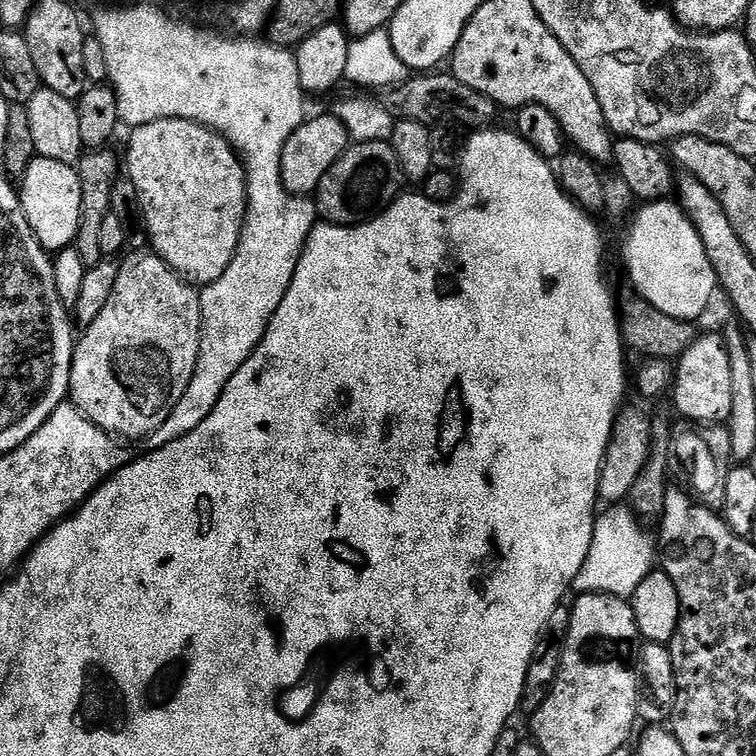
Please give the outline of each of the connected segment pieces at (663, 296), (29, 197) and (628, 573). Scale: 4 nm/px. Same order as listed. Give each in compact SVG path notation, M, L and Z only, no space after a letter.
M671 199L648 202L631 217L627 225L628 237L624 240L624 264L628 267L628 276L640 299L648 300L662 314L673 316L675 320L699 321L699 316L708 308L712 295L717 295L716 275L710 266L710 258L702 250L702 238L686 218L679 203Z
M37 156L30 162L26 174L19 181L18 195L22 210L26 214L26 222L45 252L55 254L63 248L75 245L76 235L80 229L82 186L80 173L73 165Z
M612 506L604 511L596 517L590 554L586 554L586 562L582 562L582 570L578 570L571 591L576 594L601 592L603 596L631 598L634 590L642 586L642 578L654 571L658 560L654 540L640 529L641 521L627 507Z

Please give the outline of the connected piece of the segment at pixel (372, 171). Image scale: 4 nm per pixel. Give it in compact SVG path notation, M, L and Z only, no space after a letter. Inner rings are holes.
M389 141L353 143L328 170L314 193L317 217L340 228L357 228L384 213L401 195L406 181Z

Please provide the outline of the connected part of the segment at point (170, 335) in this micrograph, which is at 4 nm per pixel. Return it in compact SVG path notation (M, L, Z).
M151 250L129 251L119 266L118 282L114 282L110 302L106 302L92 325L83 329L84 337L75 341L68 391L71 403L104 432L116 438L148 438L170 418L192 381L200 357L200 292L181 280L170 265Z

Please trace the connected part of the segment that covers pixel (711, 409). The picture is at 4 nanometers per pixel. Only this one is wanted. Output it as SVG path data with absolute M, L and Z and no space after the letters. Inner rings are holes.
M697 335L690 350L682 354L674 368L674 383L670 393L671 399L676 399L676 408L685 416L685 421L696 426L720 426L725 423L730 414L730 360L724 349L724 341L719 335Z

